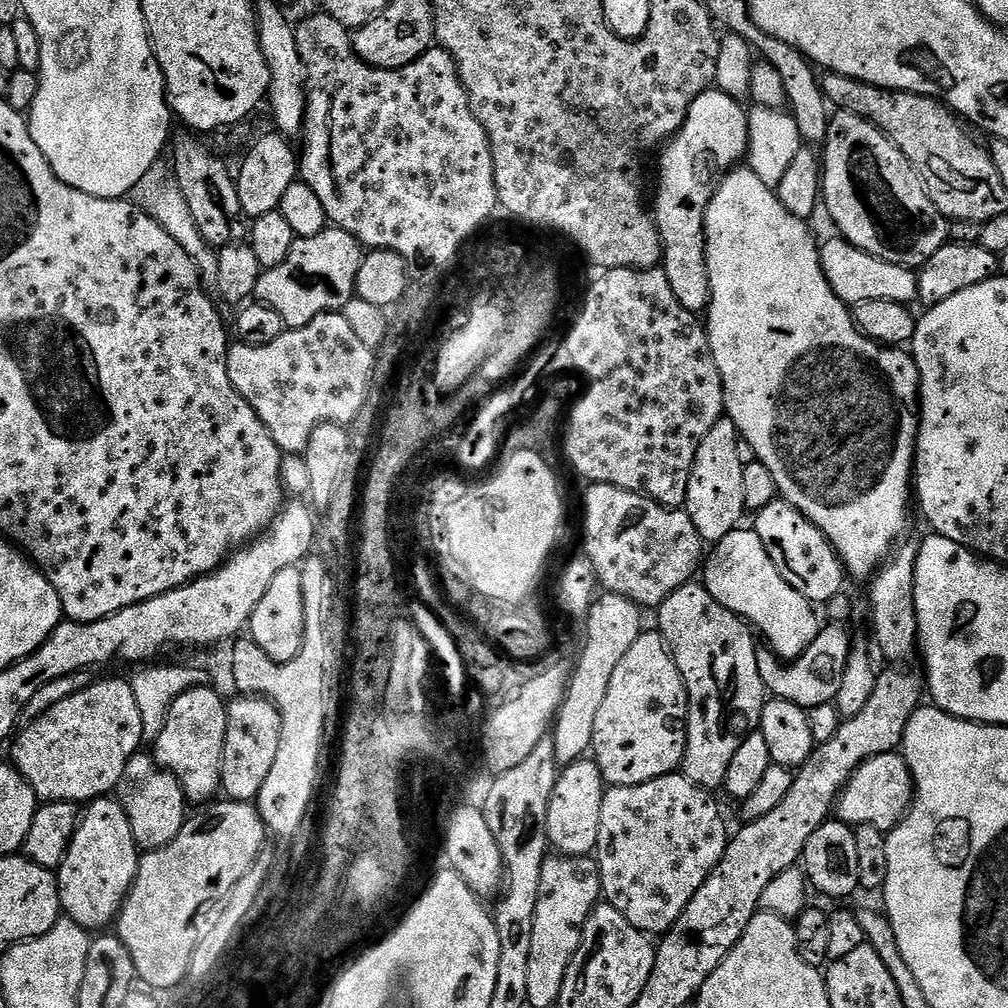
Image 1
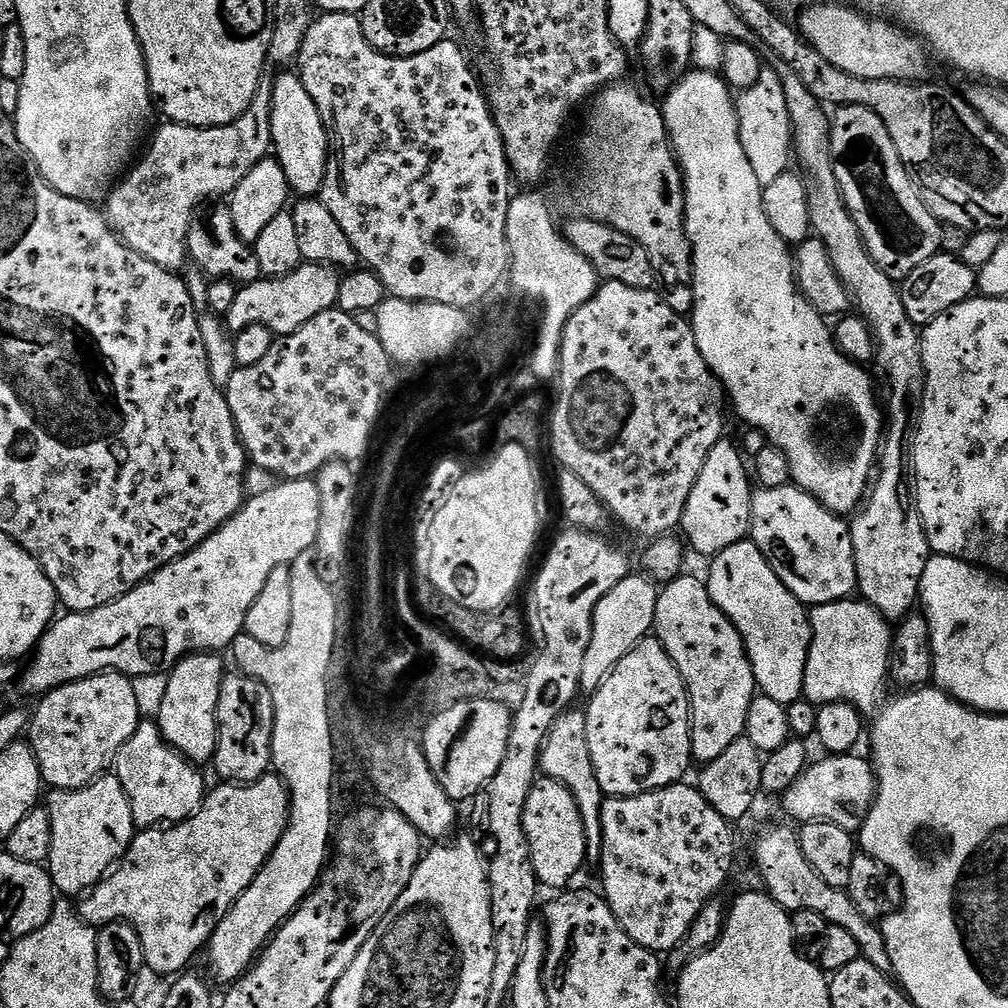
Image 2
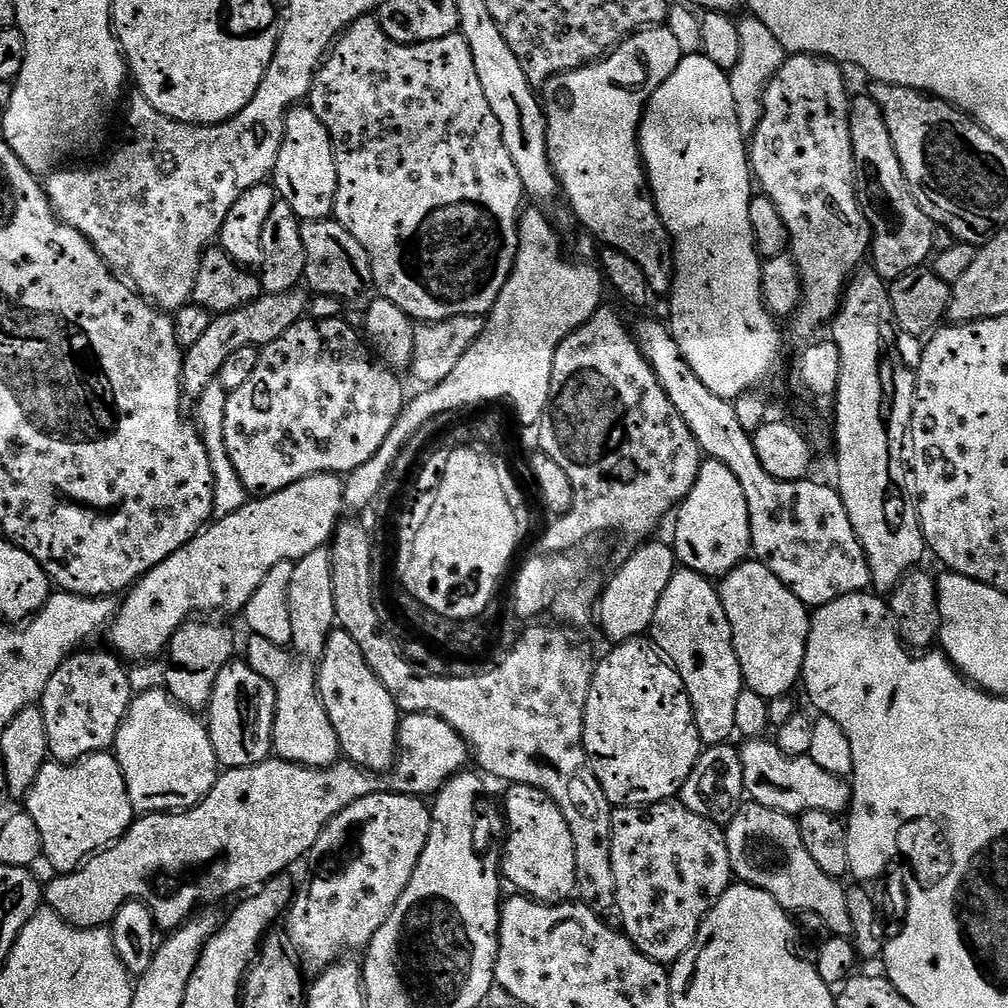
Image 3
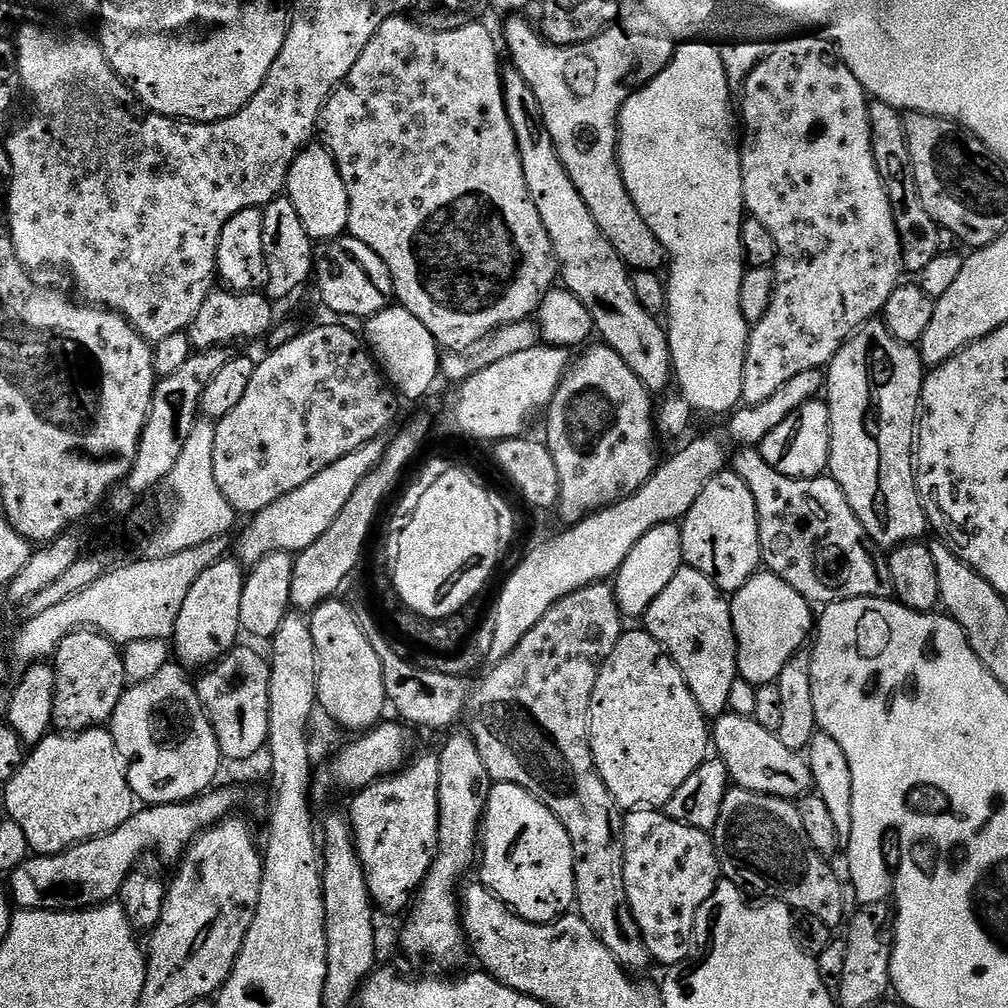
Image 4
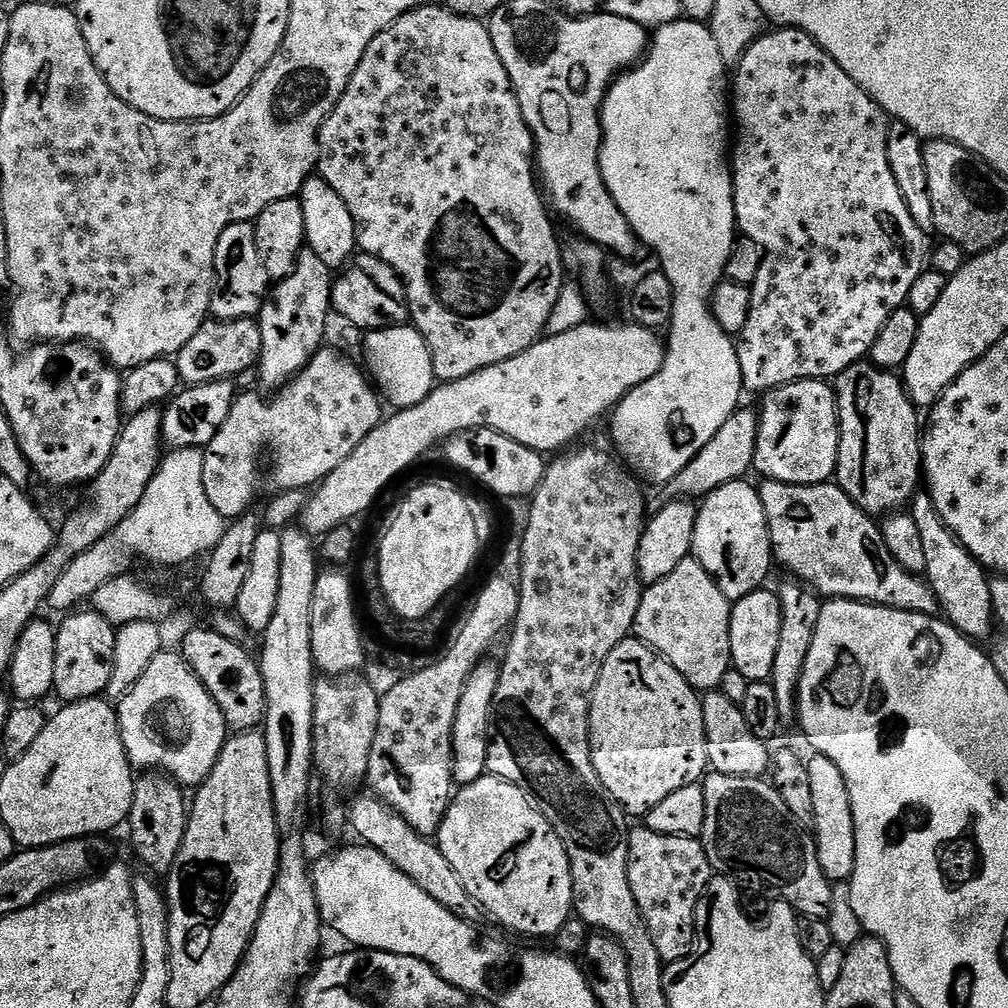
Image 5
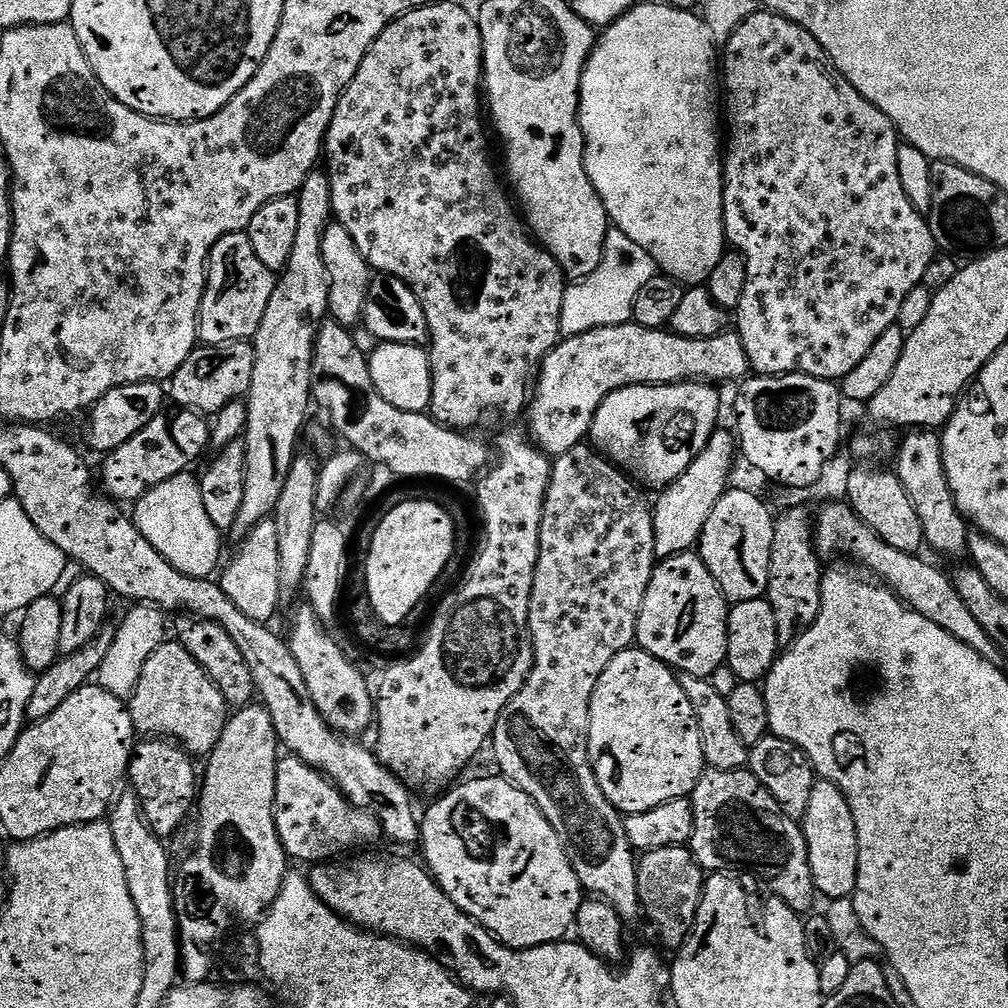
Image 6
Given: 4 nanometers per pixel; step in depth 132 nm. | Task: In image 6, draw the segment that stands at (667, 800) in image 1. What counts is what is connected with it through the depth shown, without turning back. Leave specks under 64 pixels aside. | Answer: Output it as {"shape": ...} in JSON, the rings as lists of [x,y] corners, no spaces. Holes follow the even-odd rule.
{"shape":[[[666,846],[662,850],[650,850],[639,857],[636,866],[638,894],[643,915],[648,916],[660,940],[671,950],[684,947],[696,924],[696,911],[704,893],[706,873],[692,855],[688,846]]]}

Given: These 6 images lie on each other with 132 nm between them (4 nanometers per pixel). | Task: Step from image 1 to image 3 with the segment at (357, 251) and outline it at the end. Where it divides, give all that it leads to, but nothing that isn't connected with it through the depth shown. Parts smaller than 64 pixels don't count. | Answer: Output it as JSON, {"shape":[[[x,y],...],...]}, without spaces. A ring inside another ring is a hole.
{"shape":[[[297,290],[277,296],[265,294],[258,297],[253,304],[213,318],[210,322],[210,330],[206,330],[206,334],[202,334],[200,341],[194,342],[194,346],[187,349],[184,357],[182,387],[185,397],[192,402],[199,400],[202,390],[206,390],[206,386],[219,377],[222,362],[226,362],[226,358],[230,358],[230,354],[234,354],[234,350],[260,348],[274,342],[278,338],[282,338],[282,334],[286,334],[286,330],[290,330],[290,326],[305,319],[306,313],[309,311],[310,300],[302,293],[303,291]]]}

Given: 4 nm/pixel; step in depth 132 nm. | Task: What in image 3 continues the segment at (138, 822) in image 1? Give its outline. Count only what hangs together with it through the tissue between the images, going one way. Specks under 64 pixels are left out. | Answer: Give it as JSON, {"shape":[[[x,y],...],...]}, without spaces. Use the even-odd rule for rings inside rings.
{"shape":[[[164,688],[141,692],[133,699],[114,745],[114,755],[126,778],[126,790],[130,794],[133,813],[179,812],[193,808],[206,798],[206,794],[210,794],[216,784],[218,765],[205,721],[196,716],[199,715],[179,704]]]}

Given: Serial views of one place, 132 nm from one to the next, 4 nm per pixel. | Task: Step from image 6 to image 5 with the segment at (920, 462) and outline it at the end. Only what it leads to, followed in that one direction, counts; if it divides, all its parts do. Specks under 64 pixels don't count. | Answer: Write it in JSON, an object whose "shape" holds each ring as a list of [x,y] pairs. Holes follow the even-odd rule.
{"shape":[[[917,491],[912,497],[910,514],[918,525],[926,553],[926,570],[923,575],[938,598],[943,619],[973,642],[985,642],[988,639],[991,641],[994,613],[990,576],[984,565],[978,563],[970,550],[966,550],[966,546],[962,546],[962,542],[944,525],[938,510],[934,510],[934,502],[928,497],[927,491]]]}

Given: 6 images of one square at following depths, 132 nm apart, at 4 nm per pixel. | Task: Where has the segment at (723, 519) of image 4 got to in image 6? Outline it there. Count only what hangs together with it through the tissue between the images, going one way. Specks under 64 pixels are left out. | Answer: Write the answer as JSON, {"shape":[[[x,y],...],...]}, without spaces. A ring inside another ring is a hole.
{"shape":[[[729,487],[722,498],[710,510],[710,518],[706,518],[706,526],[700,535],[698,555],[710,570],[718,586],[724,591],[725,600],[732,604],[741,604],[751,600],[759,600],[767,593],[770,578],[770,542],[774,542],[774,512],[771,512],[758,497],[744,488]]]}

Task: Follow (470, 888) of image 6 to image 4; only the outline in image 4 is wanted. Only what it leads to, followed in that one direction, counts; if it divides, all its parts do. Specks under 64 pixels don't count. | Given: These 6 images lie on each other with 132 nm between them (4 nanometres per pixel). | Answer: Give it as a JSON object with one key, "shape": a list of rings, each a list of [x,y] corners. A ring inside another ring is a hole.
{"shape":[[[499,782],[491,785],[484,806],[482,851],[478,856],[478,868],[479,864],[479,883],[486,885],[507,908],[524,920],[535,924],[548,924],[551,920],[565,915],[576,903],[574,850],[570,834],[566,834],[566,826],[562,826],[562,822],[554,818],[552,811],[522,786]]]}

